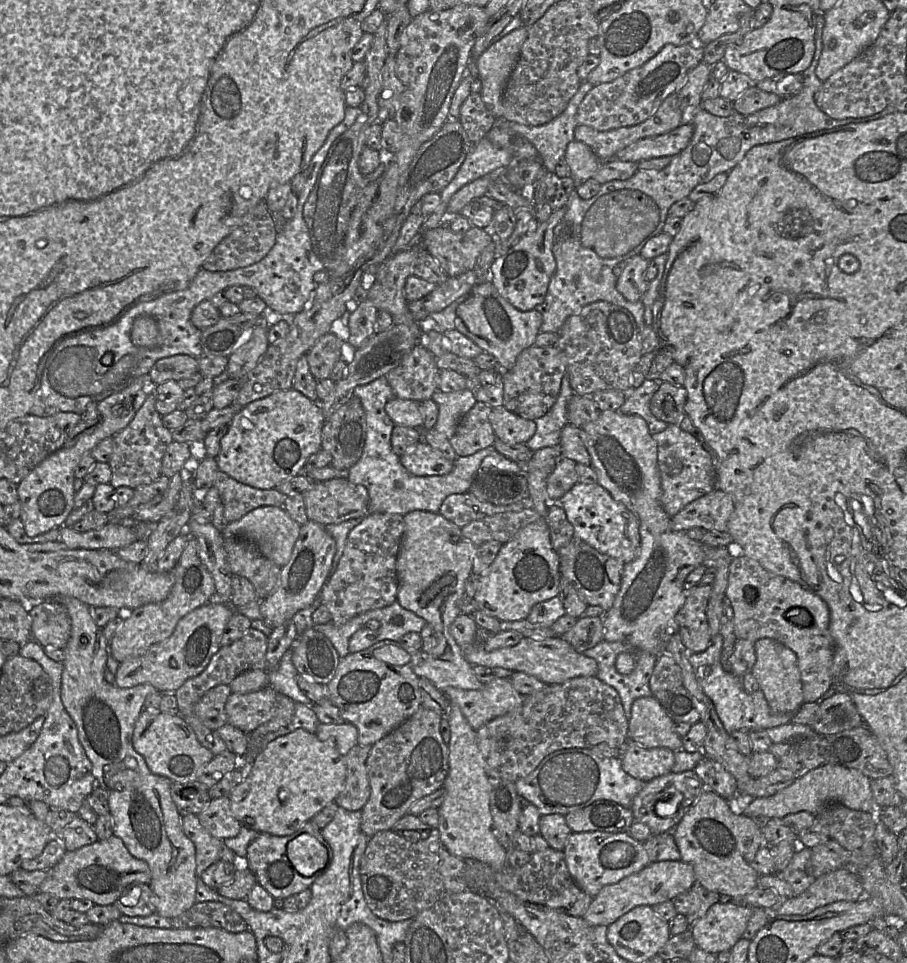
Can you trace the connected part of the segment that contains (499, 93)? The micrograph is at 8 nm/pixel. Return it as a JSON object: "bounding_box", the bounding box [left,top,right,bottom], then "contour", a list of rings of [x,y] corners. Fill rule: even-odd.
{"bounding_box":[475,25,528,119],"contour":[[[522,25],[491,43],[475,61],[482,82],[482,100],[496,119],[503,119],[503,92],[527,38],[528,28]]]}

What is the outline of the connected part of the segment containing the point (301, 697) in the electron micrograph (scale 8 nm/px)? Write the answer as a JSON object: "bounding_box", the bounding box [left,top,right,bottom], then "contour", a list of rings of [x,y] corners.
{"bounding_box":[267,648,312,706],"contour":[[[289,648],[279,664],[267,671],[269,685],[277,693],[282,693],[292,699],[295,703],[302,703],[312,706],[311,700],[301,691],[297,684],[298,672],[292,662],[292,648]]]}

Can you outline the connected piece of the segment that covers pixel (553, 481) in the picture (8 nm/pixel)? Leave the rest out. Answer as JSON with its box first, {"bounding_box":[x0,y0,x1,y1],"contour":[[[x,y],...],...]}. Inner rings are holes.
{"bounding_box":[547,455,578,503],"contour":[[[559,455],[555,460],[555,468],[547,478],[547,496],[551,503],[559,503],[559,500],[578,483],[575,470],[576,462]]]}

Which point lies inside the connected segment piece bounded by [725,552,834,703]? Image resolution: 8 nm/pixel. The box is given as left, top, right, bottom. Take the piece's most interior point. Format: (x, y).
(763, 603)

